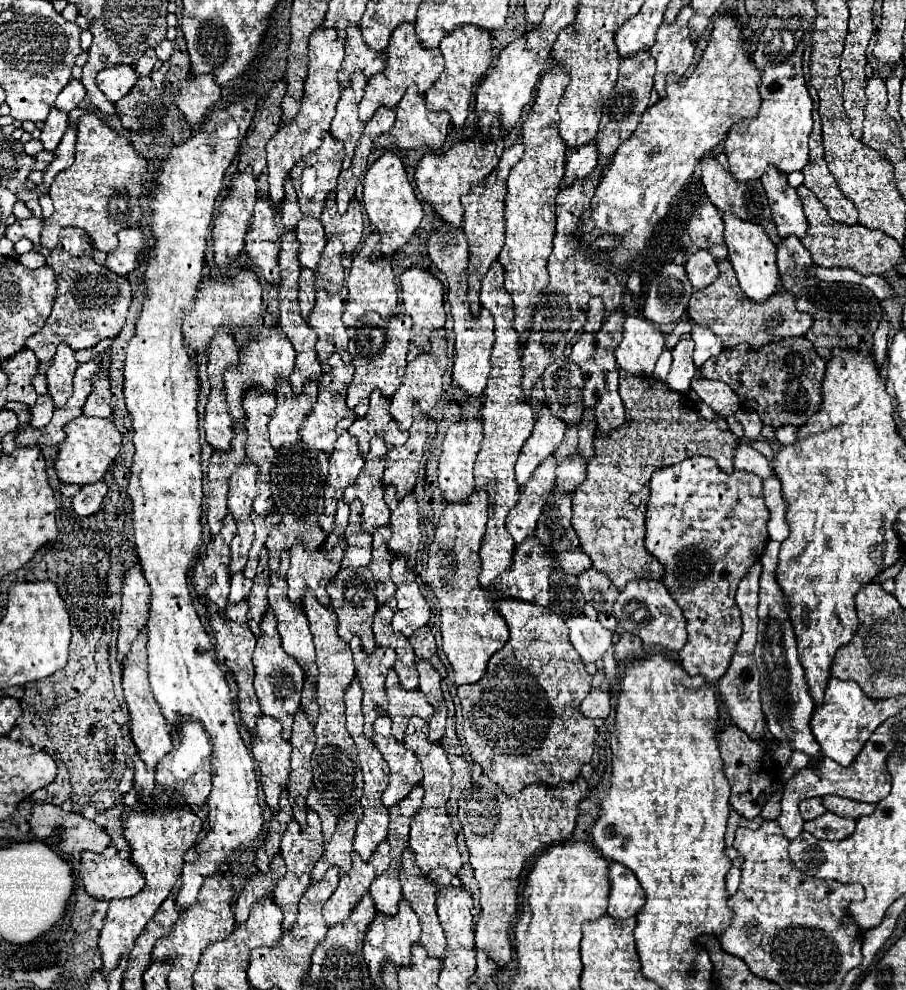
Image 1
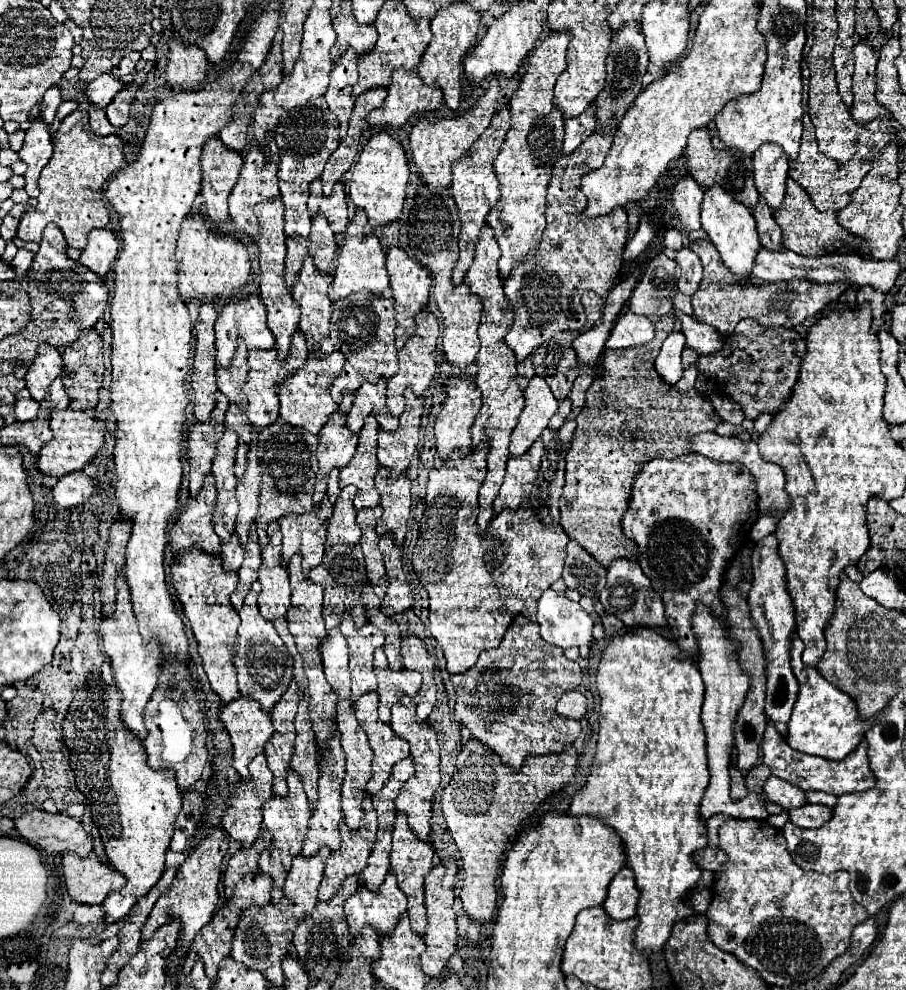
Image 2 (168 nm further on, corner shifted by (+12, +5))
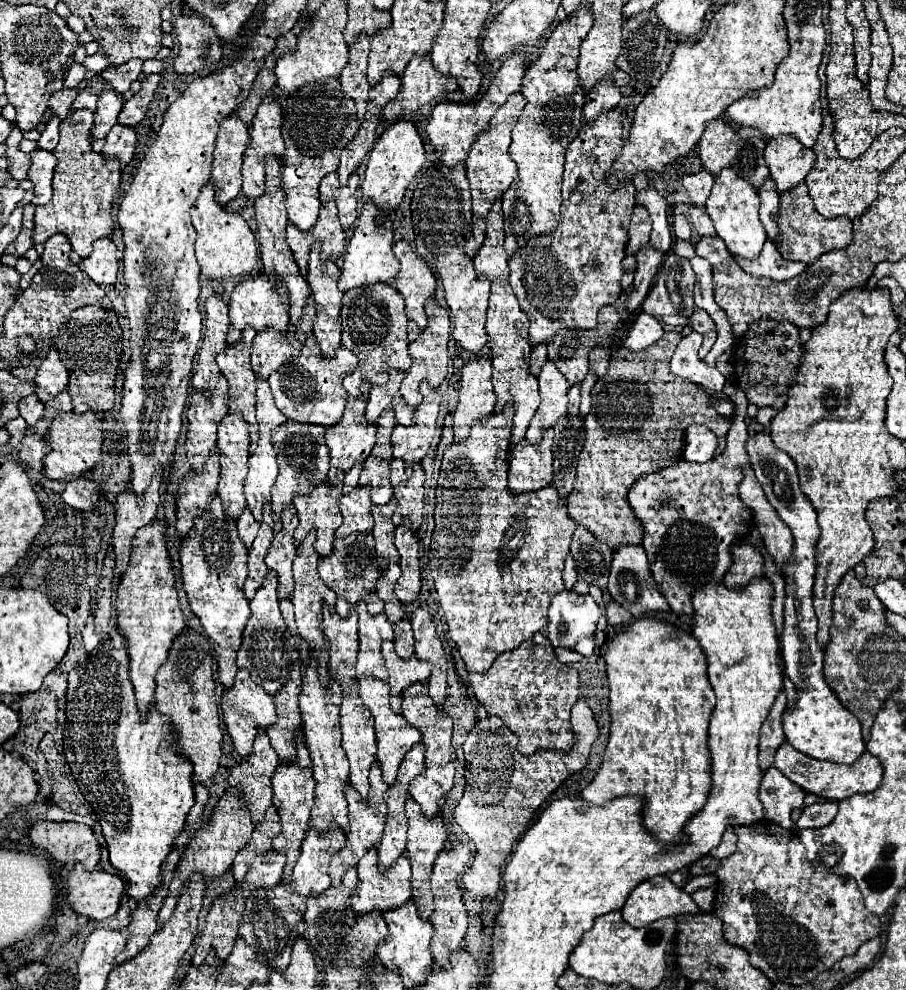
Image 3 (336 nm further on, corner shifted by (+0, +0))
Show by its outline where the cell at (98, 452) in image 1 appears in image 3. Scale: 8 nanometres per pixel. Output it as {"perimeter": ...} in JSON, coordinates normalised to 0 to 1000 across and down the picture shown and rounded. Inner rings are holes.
{"perimeter":[[[66,416],[57,424],[51,444],[57,451],[57,457],[49,461],[49,479],[57,485],[71,485],[75,481],[86,483],[113,465],[113,422],[106,416],[95,416],[88,420],[82,416]]]}

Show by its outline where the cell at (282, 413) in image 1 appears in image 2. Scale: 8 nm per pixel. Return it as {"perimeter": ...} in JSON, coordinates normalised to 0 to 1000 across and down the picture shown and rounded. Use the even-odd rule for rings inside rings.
{"perimeter":[[[327,332],[327,336],[322,338],[318,361],[316,361],[313,367],[307,365],[302,353],[298,353],[298,355],[274,355],[274,381],[272,381],[272,387],[269,387],[269,397],[274,401],[274,423],[276,423],[278,431],[291,433],[291,431],[300,429],[302,423],[307,423],[309,409],[307,409],[305,393],[320,377],[325,377],[329,371],[333,371],[338,367],[338,357],[340,357],[338,342],[336,342],[331,332]]]}

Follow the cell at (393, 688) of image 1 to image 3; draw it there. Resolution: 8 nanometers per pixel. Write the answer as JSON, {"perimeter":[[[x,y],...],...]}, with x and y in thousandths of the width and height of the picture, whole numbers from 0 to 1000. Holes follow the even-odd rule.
{"perimeter":[[[424,648],[422,653],[422,661],[424,661],[424,667],[426,667],[426,675],[430,679],[430,685],[428,685],[428,691],[433,695],[430,699],[430,715],[442,721],[442,711],[444,711],[444,703],[446,703],[446,697],[459,689],[466,689],[470,691],[472,685],[475,685],[475,671],[470,669],[464,669],[459,663],[455,663],[453,667],[444,667],[437,659],[435,659],[435,651],[433,648]]]}

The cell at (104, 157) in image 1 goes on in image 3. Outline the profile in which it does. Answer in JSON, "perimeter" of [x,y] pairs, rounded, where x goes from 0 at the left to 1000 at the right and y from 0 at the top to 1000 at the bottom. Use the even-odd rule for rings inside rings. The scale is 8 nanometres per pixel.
{"perimeter":[[[84,111],[68,121],[66,143],[60,149],[64,168],[60,174],[57,190],[60,198],[55,206],[42,208],[38,218],[38,244],[49,246],[62,234],[71,236],[79,244],[79,253],[95,261],[102,255],[102,244],[126,234],[124,202],[132,188],[132,164],[130,160],[117,160],[99,147],[99,133],[104,129],[104,115],[99,111]]]}

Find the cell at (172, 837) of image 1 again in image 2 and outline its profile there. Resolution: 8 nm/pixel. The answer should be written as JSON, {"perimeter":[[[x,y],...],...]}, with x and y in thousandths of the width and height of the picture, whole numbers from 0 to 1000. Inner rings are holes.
{"perimeter":[[[157,753],[157,765],[150,765],[146,769],[141,769],[137,773],[137,783],[135,787],[128,787],[128,809],[115,809],[115,813],[110,813],[110,817],[104,819],[104,815],[99,815],[102,819],[102,827],[110,839],[110,847],[115,852],[115,860],[117,860],[117,866],[119,870],[128,876],[128,880],[132,880],[137,886],[139,886],[139,896],[130,902],[124,902],[117,906],[117,910],[113,912],[113,916],[117,918],[117,932],[128,932],[132,928],[137,928],[143,920],[143,916],[157,906],[161,904],[168,894],[177,888],[179,880],[181,880],[181,862],[188,854],[188,847],[190,847],[190,841],[192,841],[192,829],[194,829],[194,823],[199,821],[199,815],[201,815],[201,801],[194,793],[194,785],[192,785],[192,779],[170,779],[163,775],[161,771],[161,759],[159,759],[159,753]]]}

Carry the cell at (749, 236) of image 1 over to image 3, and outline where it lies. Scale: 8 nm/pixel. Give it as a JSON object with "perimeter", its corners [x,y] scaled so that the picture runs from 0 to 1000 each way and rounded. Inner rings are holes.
{"perimeter":[[[801,170],[790,178],[784,200],[779,204],[779,212],[788,224],[790,236],[799,242],[799,246],[808,259],[815,259],[821,263],[837,261],[837,257],[845,244],[845,232],[841,230],[841,224],[837,220],[837,210],[839,210],[839,202],[837,202],[834,192],[828,190],[828,186],[823,186],[823,182],[812,178],[810,172]]]}

